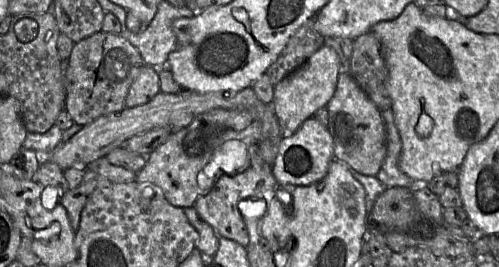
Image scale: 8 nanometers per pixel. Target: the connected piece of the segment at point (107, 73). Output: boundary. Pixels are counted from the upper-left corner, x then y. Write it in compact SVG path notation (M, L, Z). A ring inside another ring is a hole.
M100 31L81 40L74 44L69 59L64 62L65 110L79 126L123 111L129 88L145 66L137 49L120 34Z

